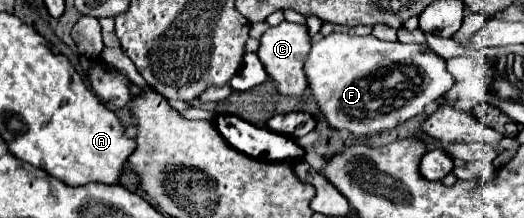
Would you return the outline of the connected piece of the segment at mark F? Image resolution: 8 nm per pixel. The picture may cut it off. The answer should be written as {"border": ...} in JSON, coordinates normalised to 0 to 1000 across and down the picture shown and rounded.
{"border":[[[626,156],[595,202],[592,248],[580,284],[580,339],[588,404],[615,505],[622,560],[641,596],[664,596],[679,624],[702,624],[729,596],[756,587],[760,569],[805,523],[809,486],[844,450],[866,385],[863,339],[851,321],[851,275],[798,202],[733,193],[718,165],[668,165],[668,156]]]}

